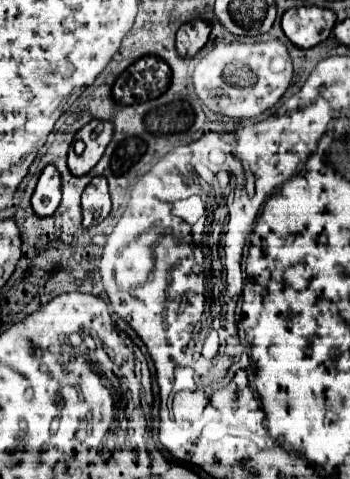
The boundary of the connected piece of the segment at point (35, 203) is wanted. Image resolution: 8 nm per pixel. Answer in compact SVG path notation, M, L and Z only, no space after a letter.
M48 165L40 179L38 185L32 193L32 209L38 217L48 217L56 211L60 205L60 173L52 165Z

